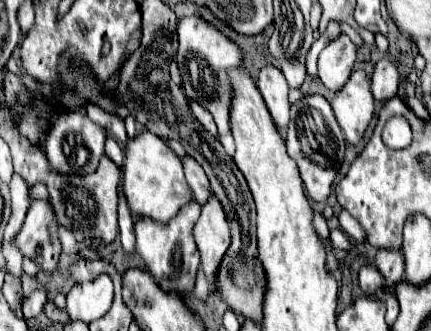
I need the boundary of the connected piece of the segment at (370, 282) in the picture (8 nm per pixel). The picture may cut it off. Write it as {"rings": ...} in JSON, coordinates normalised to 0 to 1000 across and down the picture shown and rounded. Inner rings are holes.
{"rings":[[[845,801],[831,819],[831,849],[835,849],[840,879],[854,885],[854,891],[863,891],[872,873],[886,873],[891,867],[891,855],[882,855],[882,825],[863,801]]]}

